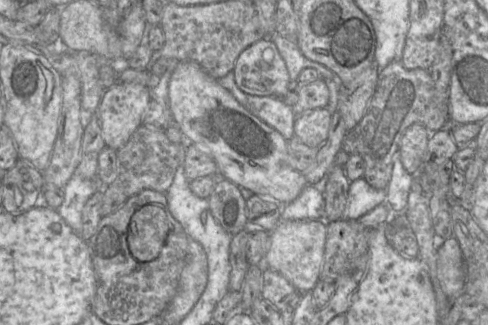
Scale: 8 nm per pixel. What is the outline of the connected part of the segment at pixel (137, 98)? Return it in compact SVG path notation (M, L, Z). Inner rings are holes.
M116 82L104 91L98 107L98 118L106 147L118 151L128 142L131 135L143 123L150 100L150 89L139 83Z

